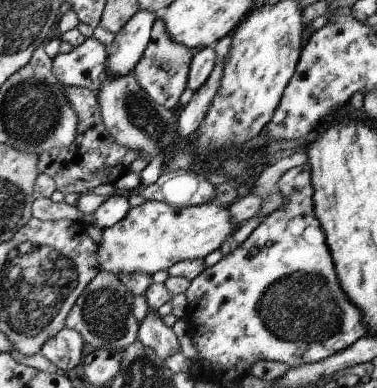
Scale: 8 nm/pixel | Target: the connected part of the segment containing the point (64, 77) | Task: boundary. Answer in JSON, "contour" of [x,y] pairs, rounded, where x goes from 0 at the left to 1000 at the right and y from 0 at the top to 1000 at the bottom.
{"contour":[[[233,95],[178,137],[135,152],[143,201],[167,224],[263,232],[279,186],[281,134],[260,103]]]}

